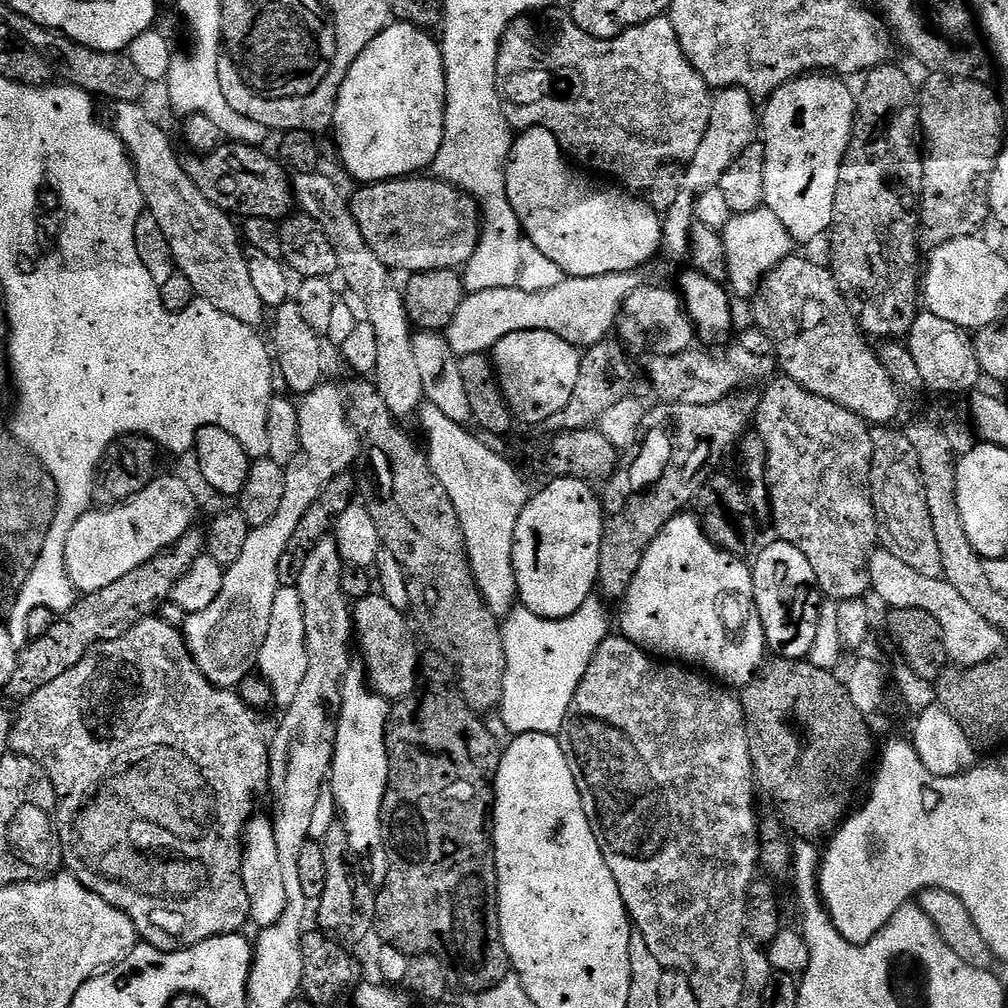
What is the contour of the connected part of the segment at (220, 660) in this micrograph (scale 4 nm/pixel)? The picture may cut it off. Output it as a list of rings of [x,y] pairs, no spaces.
[[[329,382],[320,383],[313,392],[303,393],[298,404],[298,438],[300,449],[298,454],[286,465],[286,486],[282,490],[282,503],[278,506],[274,518],[266,522],[266,526],[258,526],[251,529],[246,538],[246,546],[242,549],[242,555],[238,562],[227,565],[224,577],[222,578],[222,594],[206,606],[201,612],[190,612],[185,615],[182,635],[186,646],[192,655],[192,661],[198,666],[198,670],[211,684],[219,688],[235,689],[241,682],[253,675],[260,659],[262,642],[266,642],[266,634],[270,630],[270,614],[274,610],[274,598],[282,587],[278,578],[278,562],[282,562],[282,554],[286,554],[286,546],[298,530],[298,522],[306,518],[306,510],[314,506],[318,494],[334,482],[334,478],[345,475],[352,463],[357,463],[360,456],[360,439],[348,420],[348,405],[343,391],[340,392]]]

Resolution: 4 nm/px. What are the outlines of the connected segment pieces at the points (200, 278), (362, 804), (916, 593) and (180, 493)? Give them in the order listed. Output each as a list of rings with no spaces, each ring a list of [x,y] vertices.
[[[140,102],[117,103],[114,108],[116,117],[110,120],[110,124],[132,160],[132,169],[136,171],[136,181],[142,190],[145,209],[154,218],[154,222],[158,222],[162,234],[166,234],[166,242],[170,242],[170,254],[176,263],[176,272],[190,278],[190,286],[194,286],[199,299],[210,302],[216,310],[229,314],[244,325],[259,327],[266,315],[266,309],[250,278],[250,266],[244,257],[246,248],[237,225],[236,228],[232,225],[233,217],[214,206],[214,202],[210,202],[210,198],[206,198],[206,194],[202,194],[202,190],[194,186],[194,182],[186,174],[181,157],[176,157],[176,152],[172,149],[171,138],[148,117],[143,106]]]
[[[349,667],[340,692],[340,714],[336,716],[335,752],[329,773],[330,794],[342,814],[349,849],[355,854],[368,854],[372,864],[369,883],[379,888],[389,872],[388,852],[381,830],[381,804],[389,780],[389,756],[385,746],[385,730],[390,711],[389,701],[374,692],[364,670]]]
[[[882,546],[877,547],[872,553],[868,563],[870,570],[871,591],[882,603],[888,604],[889,609],[913,608],[914,610],[926,610],[930,618],[938,621],[942,626],[942,634],[946,642],[946,654],[953,665],[961,668],[973,668],[975,664],[981,664],[987,660],[995,660],[1001,655],[1005,637],[986,618],[981,618],[966,601],[958,595],[958,590],[950,586],[942,578],[926,578],[926,574],[918,574],[911,566],[906,566],[902,558],[894,558]]]
[[[157,475],[156,479],[150,482],[150,486],[134,494],[134,498],[115,504],[113,508],[93,507],[85,516],[78,518],[78,522],[74,522],[74,530],[70,530],[70,538],[66,538],[65,552],[70,582],[80,594],[102,590],[102,586],[118,582],[122,574],[138,570],[138,566],[150,562],[150,558],[174,546],[174,542],[178,542],[178,538],[182,538],[182,534],[186,534],[196,523],[196,496],[188,489],[187,482],[176,476]]]

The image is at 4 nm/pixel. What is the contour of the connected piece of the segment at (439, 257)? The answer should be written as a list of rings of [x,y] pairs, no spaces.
[[[401,178],[382,180],[379,184],[365,184],[357,187],[356,197],[351,197],[352,213],[366,238],[370,250],[382,258],[387,268],[397,273],[415,274],[430,270],[463,269],[470,262],[480,241],[480,207],[476,199],[435,178]]]

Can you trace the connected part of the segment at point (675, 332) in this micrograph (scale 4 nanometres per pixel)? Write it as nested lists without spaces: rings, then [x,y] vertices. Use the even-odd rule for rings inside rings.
[[[641,283],[639,288],[622,302],[616,319],[615,335],[620,335],[634,351],[649,356],[673,356],[693,347],[694,325],[684,308],[679,291],[659,288],[656,284]]]

